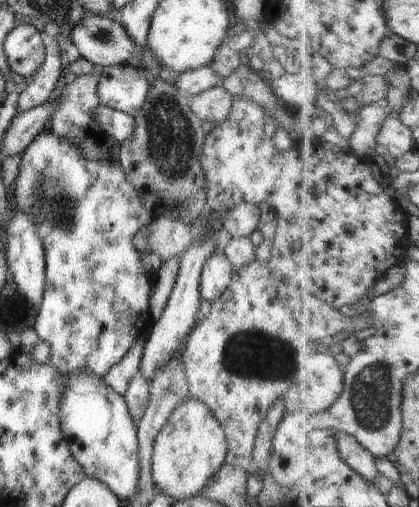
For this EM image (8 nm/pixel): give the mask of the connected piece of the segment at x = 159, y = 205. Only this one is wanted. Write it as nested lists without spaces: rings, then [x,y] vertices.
[[[161,78],[151,82],[143,106],[132,118],[135,120],[135,128],[133,134],[120,143],[118,160],[127,183],[135,188],[144,210],[149,211],[152,217],[165,217],[191,224],[205,206],[205,174],[199,162],[205,138],[205,132],[201,129],[202,121],[191,113],[189,100],[174,85]]]

